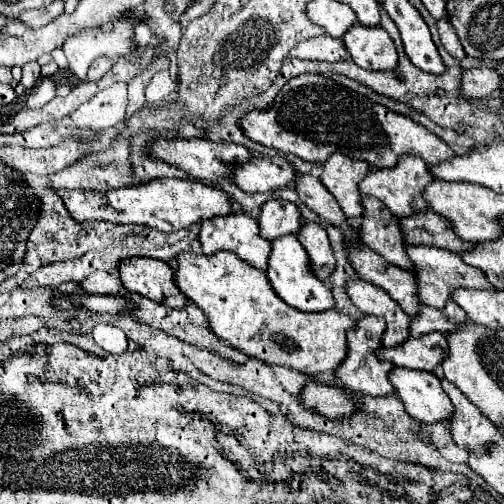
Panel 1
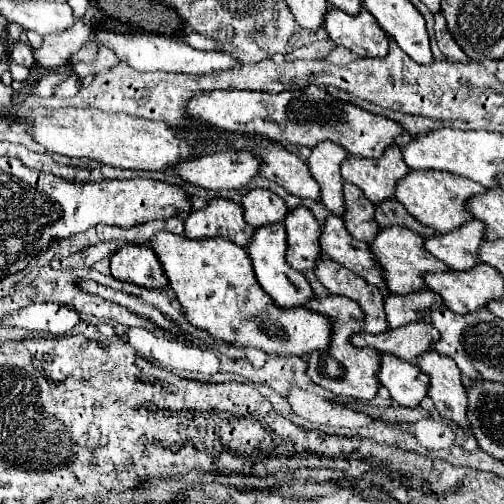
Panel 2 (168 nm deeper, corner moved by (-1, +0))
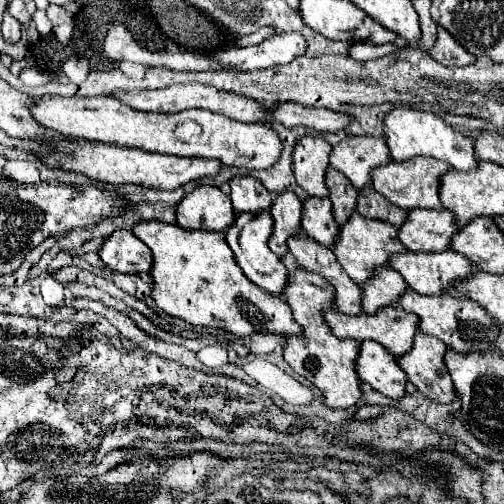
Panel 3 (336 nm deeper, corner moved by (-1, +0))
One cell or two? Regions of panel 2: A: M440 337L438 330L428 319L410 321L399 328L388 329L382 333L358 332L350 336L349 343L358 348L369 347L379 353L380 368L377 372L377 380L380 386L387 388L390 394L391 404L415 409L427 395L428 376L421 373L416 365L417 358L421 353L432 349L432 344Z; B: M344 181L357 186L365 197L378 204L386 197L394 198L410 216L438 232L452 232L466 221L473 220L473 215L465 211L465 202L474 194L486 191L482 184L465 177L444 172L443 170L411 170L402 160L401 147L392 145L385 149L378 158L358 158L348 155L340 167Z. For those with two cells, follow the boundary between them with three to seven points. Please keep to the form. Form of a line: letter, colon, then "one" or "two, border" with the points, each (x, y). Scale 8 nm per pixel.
A: two, border (379, 353), (384, 351), (405, 361), (415, 363)
B: two, border (410, 169), (393, 185), (392, 195), (394, 197)

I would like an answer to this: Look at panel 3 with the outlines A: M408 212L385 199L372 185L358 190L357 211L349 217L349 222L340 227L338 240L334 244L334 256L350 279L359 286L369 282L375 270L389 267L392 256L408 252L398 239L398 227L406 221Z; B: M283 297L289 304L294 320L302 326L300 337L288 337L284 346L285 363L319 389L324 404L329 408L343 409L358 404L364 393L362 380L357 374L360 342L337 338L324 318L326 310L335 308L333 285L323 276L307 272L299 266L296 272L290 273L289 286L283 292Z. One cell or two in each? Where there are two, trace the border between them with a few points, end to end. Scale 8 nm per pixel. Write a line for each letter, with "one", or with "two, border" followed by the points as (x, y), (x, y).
A: two, border (355, 211), (366, 217), (388, 221), (397, 227)
B: one

